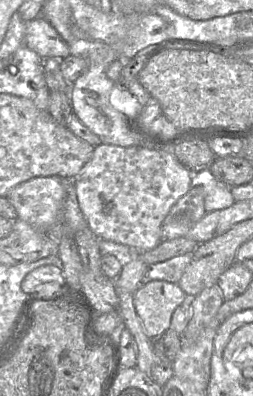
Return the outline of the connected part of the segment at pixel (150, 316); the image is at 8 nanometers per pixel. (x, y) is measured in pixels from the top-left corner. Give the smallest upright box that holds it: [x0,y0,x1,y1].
[133,280,188,339]

